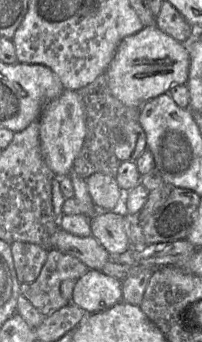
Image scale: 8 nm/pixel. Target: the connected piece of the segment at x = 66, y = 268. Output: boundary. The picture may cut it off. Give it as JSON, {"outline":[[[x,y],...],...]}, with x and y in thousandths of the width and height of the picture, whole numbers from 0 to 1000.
{"outline":[[[248,728],[193,807],[158,827],[109,827],[99,860],[198,915],[243,924],[347,886],[302,860],[302,827],[327,816],[381,819],[436,789],[386,754]]]}

